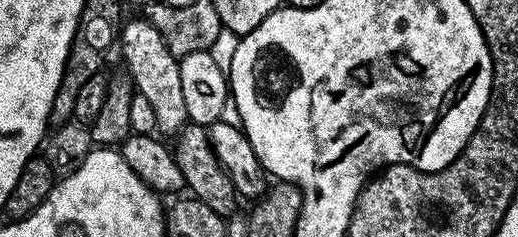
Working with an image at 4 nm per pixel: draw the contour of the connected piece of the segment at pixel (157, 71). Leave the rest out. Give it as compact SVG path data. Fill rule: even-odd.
M138 17L124 24L119 31L119 48L125 58L124 70L131 80L136 94L147 97L151 101L151 109L155 109L157 131L166 131L169 137L176 136L177 132L189 120L189 101L187 98L187 79L183 74L183 67L179 64L178 56L167 49L163 37L159 37L159 29L151 25L149 20ZM129 70L129 71L128 71Z

